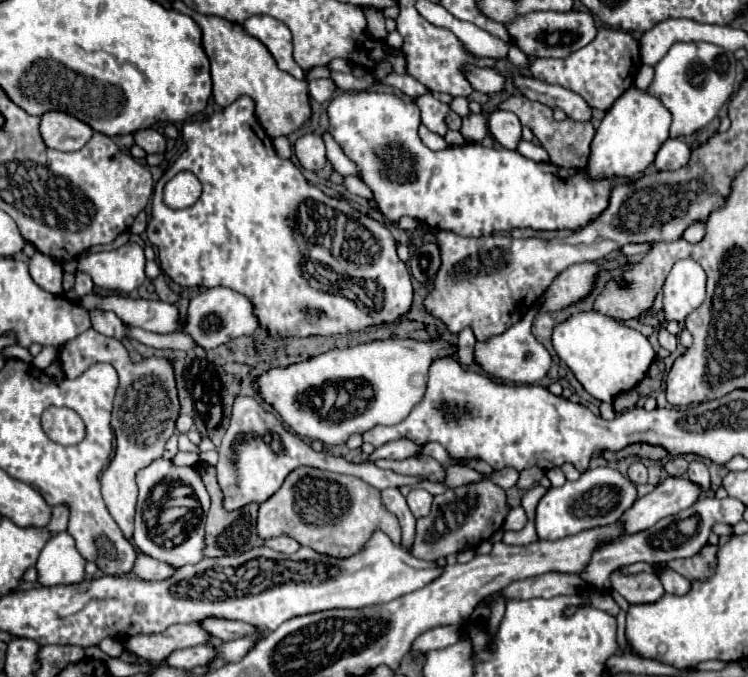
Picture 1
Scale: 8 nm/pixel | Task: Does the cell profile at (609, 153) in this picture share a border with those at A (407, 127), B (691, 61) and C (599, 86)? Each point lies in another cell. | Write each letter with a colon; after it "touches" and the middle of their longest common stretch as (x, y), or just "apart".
A: touches (595, 179)
B: touches (665, 108)
C: touches (617, 99)

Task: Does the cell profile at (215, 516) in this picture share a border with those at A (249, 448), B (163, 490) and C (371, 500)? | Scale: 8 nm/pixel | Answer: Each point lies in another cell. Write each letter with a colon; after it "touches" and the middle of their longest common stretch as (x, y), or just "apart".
A: touches (222, 495)
B: touches (204, 539)
C: touches (256, 524)

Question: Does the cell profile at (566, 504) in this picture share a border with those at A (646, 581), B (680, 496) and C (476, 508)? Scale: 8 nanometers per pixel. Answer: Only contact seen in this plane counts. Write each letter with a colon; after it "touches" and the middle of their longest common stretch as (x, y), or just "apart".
A: apart
B: touches (627, 509)
C: apart

